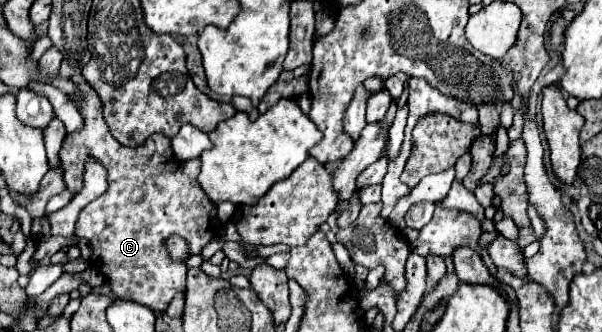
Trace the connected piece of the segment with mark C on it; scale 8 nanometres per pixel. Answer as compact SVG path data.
M79 84L79 90L85 96L83 102L77 102L79 110L85 118L85 128L81 132L67 134L63 140L63 146L59 152L59 158L63 162L63 170L65 170L63 178L65 178L67 190L77 194L81 190L81 184L83 184L83 162L89 156L89 158L99 160L107 168L109 188L101 198L97 198L95 202L91 202L89 206L85 206L81 210L75 234L79 238L91 240L93 254L89 258L89 264L95 266L103 274L113 296L125 298L125 300L135 300L139 304L149 306L153 312L165 312L165 308L171 304L173 296L177 292L185 290L185 272L187 272L187 266L183 262L173 262L169 258L169 254L165 252L165 248L163 248L165 238L169 238L171 234L179 234L189 242L189 252L201 252L203 246L211 238L217 238L219 230L221 230L221 222L215 214L215 204L203 194L203 190L199 188L199 182L197 182L199 160L189 160L189 162L179 160L173 166L175 156L171 152L169 140L165 136L159 136L159 134L151 136L139 148L127 148L127 146L119 144L109 134L109 128L103 120L101 100L99 100L97 92L93 88L89 88L87 84Z

